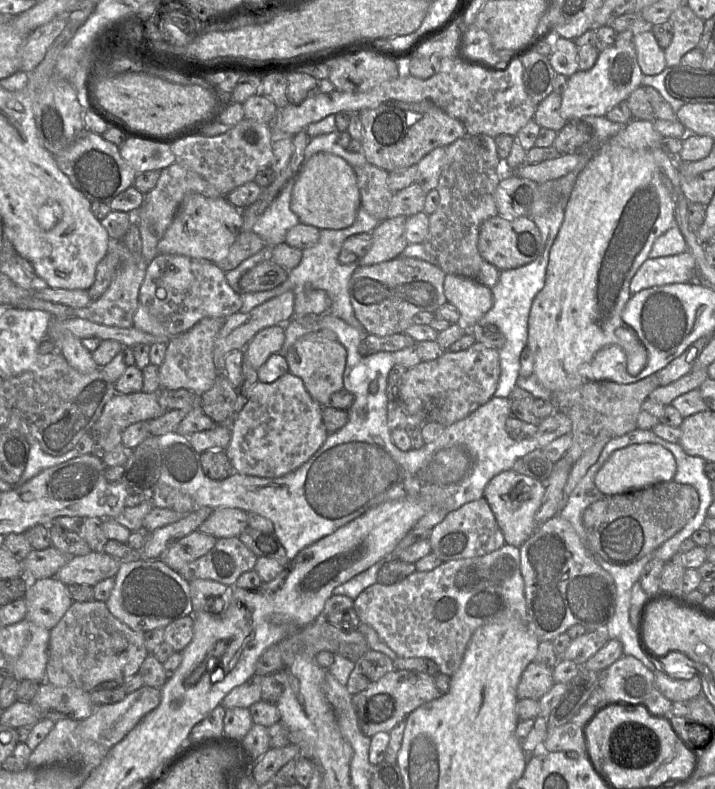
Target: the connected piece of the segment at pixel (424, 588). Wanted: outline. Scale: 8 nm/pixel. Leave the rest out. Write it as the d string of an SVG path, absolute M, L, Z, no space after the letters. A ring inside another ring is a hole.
M505 544L486 555L443 562L431 571L416 571L392 585L376 583L359 594L352 608L360 622L371 626L399 658L429 658L436 662L442 674L452 677L478 628L508 619L528 622L520 548Z

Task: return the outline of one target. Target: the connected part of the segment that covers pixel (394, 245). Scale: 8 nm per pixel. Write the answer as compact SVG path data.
M398 216L381 221L371 232L372 246L368 253L359 258L359 266L370 266L400 256L408 246L405 223L408 217Z

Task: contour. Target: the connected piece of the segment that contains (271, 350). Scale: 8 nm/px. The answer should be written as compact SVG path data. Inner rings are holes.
M273 325L260 330L245 347L245 360L258 369L276 353L280 353L285 341L284 325Z

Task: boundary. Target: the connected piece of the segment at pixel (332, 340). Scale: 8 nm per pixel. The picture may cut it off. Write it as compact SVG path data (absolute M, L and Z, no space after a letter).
M329 330L311 332L298 339L284 354L288 371L301 378L311 397L322 406L329 406L331 395L343 389L346 349Z

